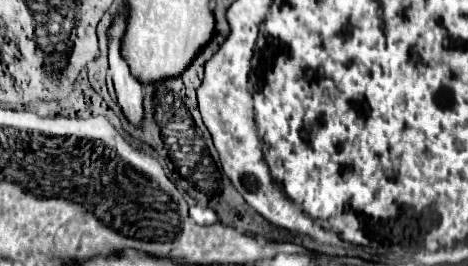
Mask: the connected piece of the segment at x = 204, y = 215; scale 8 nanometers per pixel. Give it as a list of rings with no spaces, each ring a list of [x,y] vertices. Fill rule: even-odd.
[[[191,206],[191,208],[189,208],[189,216],[191,216],[197,224],[203,224],[203,226],[209,226],[209,224],[217,224],[217,222],[219,222],[219,216],[217,216],[215,210],[211,210],[211,208]]]

